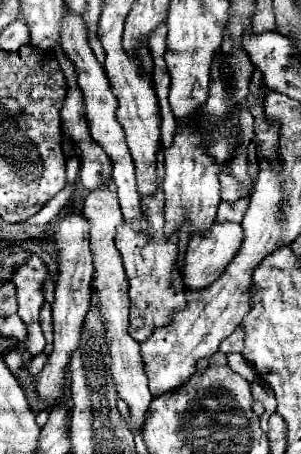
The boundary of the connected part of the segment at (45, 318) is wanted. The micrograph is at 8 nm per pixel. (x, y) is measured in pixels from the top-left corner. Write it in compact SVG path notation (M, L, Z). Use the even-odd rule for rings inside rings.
M44 303L42 311L40 311L40 325L42 325L42 333L46 337L46 343L52 343L52 309L48 303Z

